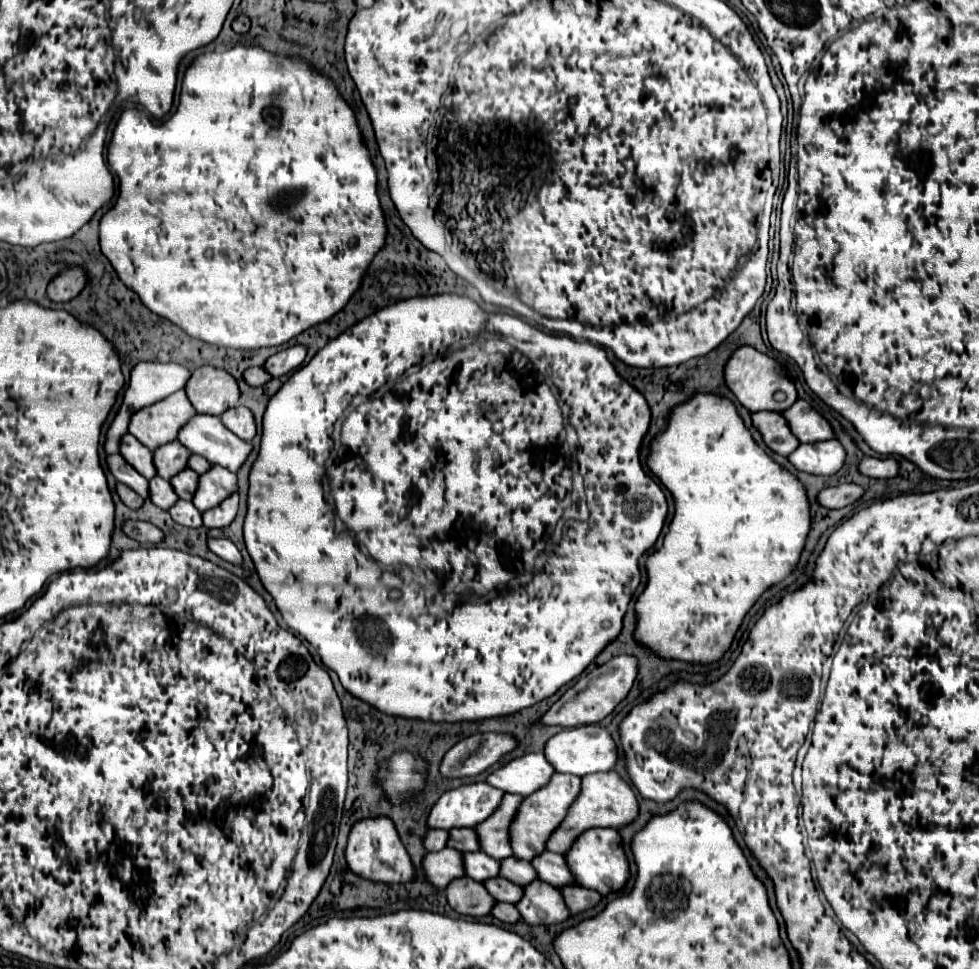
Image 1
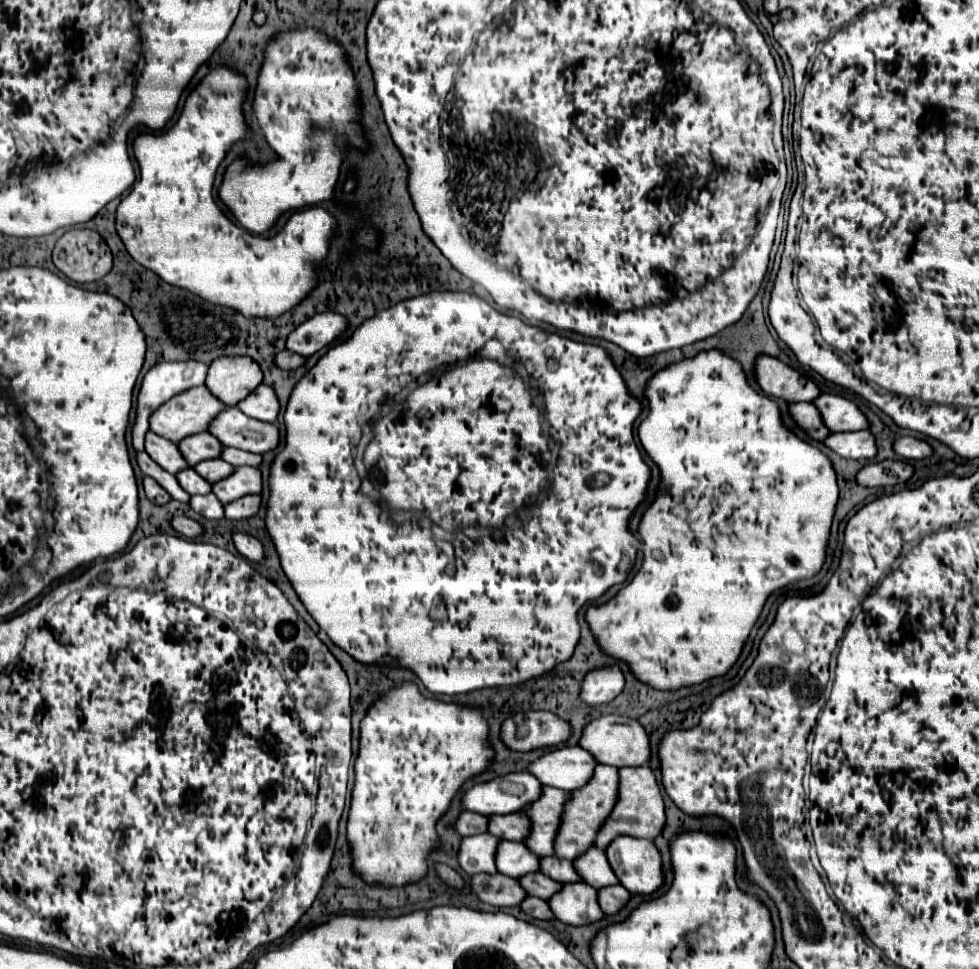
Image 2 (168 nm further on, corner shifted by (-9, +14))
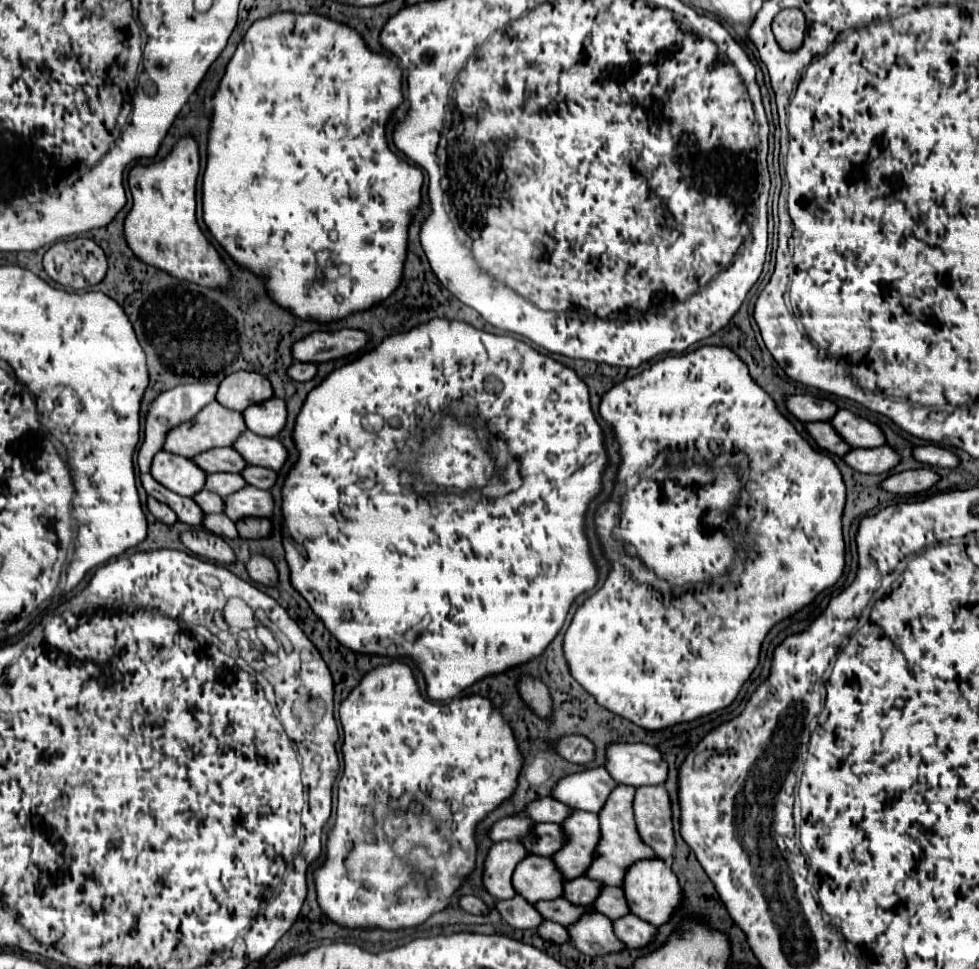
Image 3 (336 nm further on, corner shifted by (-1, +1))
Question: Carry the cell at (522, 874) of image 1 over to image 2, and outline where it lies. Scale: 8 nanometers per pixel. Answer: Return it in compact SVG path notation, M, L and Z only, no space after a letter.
M555 856L553 858L543 858L541 862L543 862L543 866L541 866L543 874L557 880L557 882L579 882L581 880L573 862L567 862L567 860L555 858Z

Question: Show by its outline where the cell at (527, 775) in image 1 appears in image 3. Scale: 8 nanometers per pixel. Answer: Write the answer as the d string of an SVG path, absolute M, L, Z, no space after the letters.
M589 767L561 777L551 789L551 797L559 803L583 811L599 811L611 793L615 781L605 767Z

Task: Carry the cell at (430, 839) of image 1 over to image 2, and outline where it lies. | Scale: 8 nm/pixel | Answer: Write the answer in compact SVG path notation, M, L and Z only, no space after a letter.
M463 812L455 824L461 836L473 836L473 834L487 832L487 826L489 826L489 816L483 816L477 812Z

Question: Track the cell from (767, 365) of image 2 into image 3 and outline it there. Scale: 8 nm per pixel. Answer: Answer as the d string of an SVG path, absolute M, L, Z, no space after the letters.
M789 395L785 399L785 407L791 415L795 415L799 421L827 421L831 415L835 415L837 405L827 399L817 399L811 395Z

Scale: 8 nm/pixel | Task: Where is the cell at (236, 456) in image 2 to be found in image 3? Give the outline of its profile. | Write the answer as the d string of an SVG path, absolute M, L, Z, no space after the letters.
M247 465L243 471L241 471L241 477L247 479L249 485L257 487L257 489L269 489L275 479L277 479L277 473L273 469L267 469L267 467L253 467L253 465Z

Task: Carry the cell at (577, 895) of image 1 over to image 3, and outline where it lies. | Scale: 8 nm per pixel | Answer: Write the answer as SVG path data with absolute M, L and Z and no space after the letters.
M627 913L619 919L613 919L613 931L619 941L623 941L627 947L643 947L653 939L655 927L643 919L639 919L633 913Z

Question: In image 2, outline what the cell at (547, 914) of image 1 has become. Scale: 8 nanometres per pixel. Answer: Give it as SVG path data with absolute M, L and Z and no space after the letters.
M585 882L563 884L563 890L549 900L549 906L561 922L571 926L593 924L605 916L597 902L597 890Z

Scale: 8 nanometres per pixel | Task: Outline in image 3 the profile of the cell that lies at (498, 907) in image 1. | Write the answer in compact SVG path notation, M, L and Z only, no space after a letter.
M543 921L537 927L537 933L539 933L539 937L543 937L545 941L551 941L551 943L565 943L567 941L565 927L561 927L559 923L553 923L553 921Z

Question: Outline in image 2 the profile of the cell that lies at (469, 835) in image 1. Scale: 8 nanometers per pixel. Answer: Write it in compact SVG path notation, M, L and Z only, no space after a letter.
M521 812L491 816L491 822L489 822L489 832L503 840L523 842L523 838L527 838L527 830L531 830L531 820L527 818L527 814L521 814Z

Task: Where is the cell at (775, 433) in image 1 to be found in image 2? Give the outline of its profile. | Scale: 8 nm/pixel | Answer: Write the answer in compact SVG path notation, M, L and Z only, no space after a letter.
M799 402L799 404L791 404L789 410L791 410L791 416L795 418L795 422L797 422L813 440L825 440L825 438L831 434L831 430L825 428L825 424L823 424L823 418L821 418L817 406L807 404L807 402Z

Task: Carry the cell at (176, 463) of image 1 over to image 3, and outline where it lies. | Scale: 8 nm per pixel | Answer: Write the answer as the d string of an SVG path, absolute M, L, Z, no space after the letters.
M217 447L211 451L205 451L201 455L195 455L193 461L197 467L201 467L207 473L217 473L217 471L229 471L229 473L239 473L247 465L239 453L235 453L231 447Z

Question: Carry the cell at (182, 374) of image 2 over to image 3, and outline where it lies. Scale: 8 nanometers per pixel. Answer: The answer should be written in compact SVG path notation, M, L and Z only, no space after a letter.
M187 383L187 385L177 385L169 391L161 391L155 397L155 401L149 405L147 415L145 415L145 439L137 453L137 465L139 465L141 473L149 471L155 451L161 451L163 435L167 435L167 431L171 427L195 417L201 411L201 407L205 407L207 403L211 403L215 399L215 391L217 391L217 385L213 385L213 383Z

